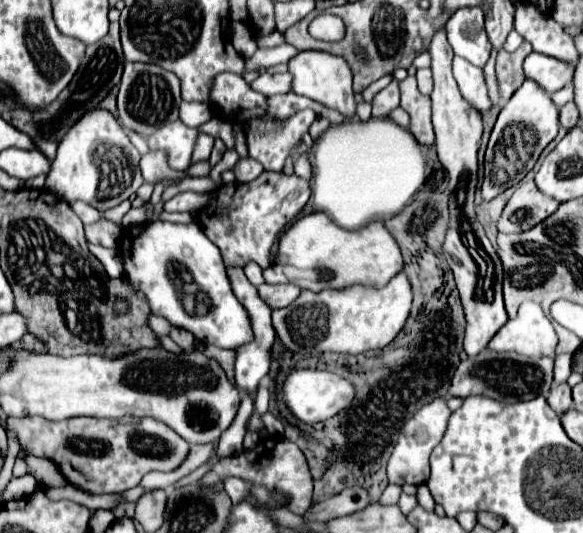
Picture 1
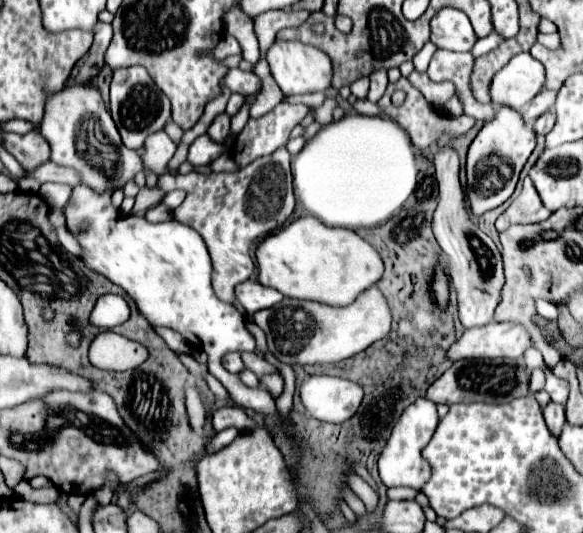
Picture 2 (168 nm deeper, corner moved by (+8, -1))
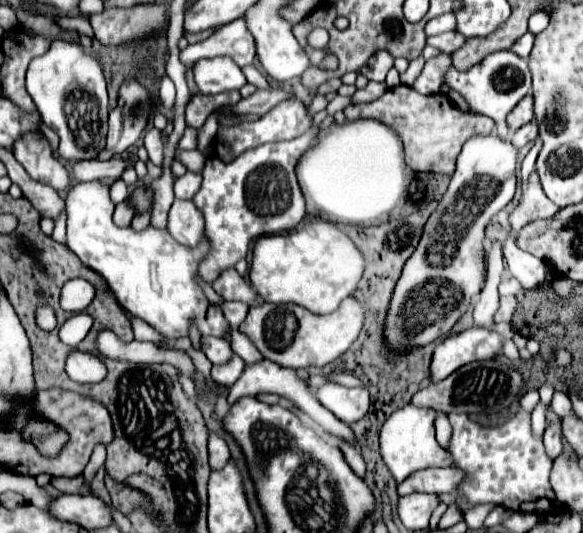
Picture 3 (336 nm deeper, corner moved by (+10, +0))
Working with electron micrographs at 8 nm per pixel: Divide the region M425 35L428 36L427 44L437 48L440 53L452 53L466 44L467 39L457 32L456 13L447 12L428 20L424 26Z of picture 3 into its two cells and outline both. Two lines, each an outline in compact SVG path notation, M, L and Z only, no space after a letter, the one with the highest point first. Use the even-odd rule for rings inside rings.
M454 12L440 14L432 20L428 20L426 26L424 26L425 35L428 37L455 31L457 31L457 18Z
M455 31L428 37L427 44L437 48L440 53L452 53L466 44L467 39L463 34Z

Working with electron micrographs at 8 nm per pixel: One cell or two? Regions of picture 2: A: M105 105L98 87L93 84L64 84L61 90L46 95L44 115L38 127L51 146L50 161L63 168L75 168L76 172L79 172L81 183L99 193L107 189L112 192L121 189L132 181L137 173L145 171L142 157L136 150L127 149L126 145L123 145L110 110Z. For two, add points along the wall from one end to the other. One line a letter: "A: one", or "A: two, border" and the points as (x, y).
A: one

